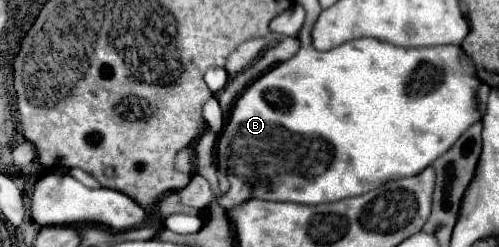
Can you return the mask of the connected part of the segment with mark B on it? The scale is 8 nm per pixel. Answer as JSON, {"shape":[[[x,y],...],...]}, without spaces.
{"shape":[[[303,25],[301,33],[299,33],[301,49],[297,51],[297,55],[293,55],[291,59],[279,63],[277,67],[273,67],[265,75],[261,75],[235,101],[231,117],[229,117],[229,121],[227,121],[223,133],[219,135],[219,141],[217,141],[217,165],[219,165],[219,171],[227,173],[229,183],[231,183],[231,189],[219,199],[219,203],[225,209],[233,209],[235,205],[241,205],[247,199],[269,199],[269,201],[291,201],[291,203],[319,205],[319,203],[333,203],[333,201],[345,199],[345,197],[363,195],[363,193],[387,183],[389,179],[413,177],[415,173],[421,173],[439,155],[447,153],[447,149],[451,149],[455,145],[455,141],[471,125],[475,125],[483,117],[481,111],[479,111],[479,103],[477,103],[477,91],[481,87],[481,81],[477,79],[475,65],[471,63],[471,59],[465,55],[465,51],[459,45],[407,47],[405,49],[405,47],[399,47],[399,45],[393,45],[393,43],[387,43],[387,41],[381,41],[381,39],[365,37],[365,39],[349,41],[349,43],[339,45],[339,47],[329,49],[329,51],[317,51],[311,45],[309,33],[311,33],[311,29],[307,25]]]}

